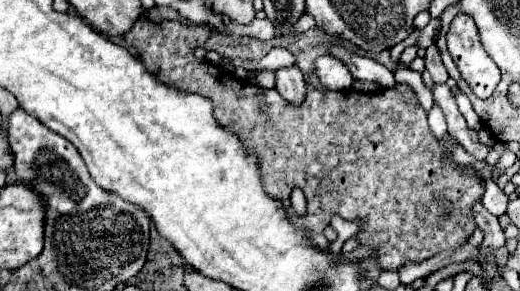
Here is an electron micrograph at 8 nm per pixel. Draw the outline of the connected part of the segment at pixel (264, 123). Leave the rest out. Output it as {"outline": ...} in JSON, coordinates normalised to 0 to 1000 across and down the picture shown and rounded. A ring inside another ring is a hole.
{"outline":[[[271,58],[271,65],[260,72],[260,86],[252,93],[252,107],[240,113],[237,127],[240,127],[240,141],[244,141],[248,155],[256,155],[256,162],[267,175],[267,189],[271,189],[279,230],[290,244],[290,258],[298,258],[302,271],[310,271],[317,292],[337,299],[337,306],[356,313],[356,320],[390,326],[390,333],[398,333],[398,340],[410,347],[410,402],[417,409],[417,423],[421,423],[425,436],[433,436],[437,450],[452,457],[452,464],[463,478],[467,512],[471,512],[479,533],[490,533],[490,540],[494,540],[494,574],[502,574],[498,588],[502,588],[502,615],[506,615],[510,663],[521,670],[521,677],[529,677],[529,684],[537,684],[537,691],[544,691],[544,718],[552,718],[552,684],[556,684],[556,663],[560,663],[563,643],[579,643],[579,649],[587,656],[587,670],[590,670],[590,739],[587,739],[583,753],[571,753],[571,759],[560,753],[560,766],[563,766],[567,780],[575,780],[575,787],[583,780],[587,794],[594,794],[594,801],[587,801],[590,821],[602,828],[613,856],[625,856],[625,814],[621,814],[617,801],[621,801],[625,773],[633,766],[633,746],[644,739],[644,732],[656,739],[656,746],[667,753],[667,759],[694,759],[694,766],[698,766],[698,787],[690,787],[690,801],[683,808],[683,821],[687,821],[698,849],[710,849],[710,856],[717,863],[717,883],[721,883],[721,897],[725,897],[725,911],[729,911],[733,931],[767,931],[783,897],[810,904],[810,897],[833,883],[833,876],[844,869],[844,863],[871,856],[871,849],[890,842],[890,835],[898,828],[898,814],[902,814],[902,808],[910,801],[910,787],[913,787],[913,759],[910,759],[910,746],[906,746],[906,711],[910,711],[910,698],[925,691],[925,670],[929,670],[933,643],[921,629],[921,608],[894,608],[894,601],[887,601],[879,560],[871,560],[867,546],[863,546],[860,560],[848,553],[852,512],[860,512],[860,526],[867,533],[867,505],[871,505],[871,485],[875,485],[875,478],[860,464],[856,485],[852,485],[852,498],[844,498],[844,485],[837,478],[837,464],[829,457],[829,443],[825,443],[825,430],[821,430],[821,388],[806,368],[802,333],[798,333],[798,320],[794,320],[790,299],[775,292],[775,299],[760,299],[760,306],[748,306],[748,313],[737,306],[737,313],[725,313],[725,326],[717,326],[717,320],[694,320],[694,313],[679,313],[679,306],[656,320],[656,313],[617,313],[617,306],[606,306],[606,299],[590,299],[590,326],[587,326],[583,354],[579,354],[579,361],[563,361],[563,354],[556,354],[552,340],[544,340],[544,333],[537,326],[533,306],[510,306],[510,313],[506,313],[506,306],[490,306],[479,278],[456,271],[444,244],[433,244],[429,230],[421,230],[421,258],[417,258],[417,223],[410,223],[410,237],[402,237],[402,216],[398,216],[398,210],[394,210],[394,223],[390,223],[390,203],[375,203],[371,175],[375,175],[383,155],[390,155],[390,141],[394,141],[402,120],[406,120],[406,113],[402,113],[402,100],[394,100],[394,93],[363,93],[363,86],[340,79],[340,72],[317,72],[310,93],[302,93],[302,86],[294,86],[290,72],[283,72],[283,65]],[[860,704],[867,704],[867,718],[871,718],[871,739],[867,739],[867,746],[852,746],[852,718],[856,718]]]}

